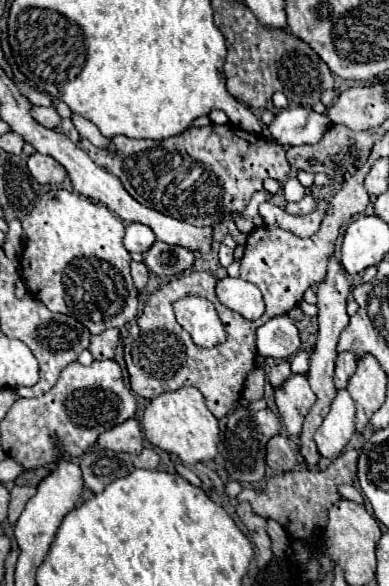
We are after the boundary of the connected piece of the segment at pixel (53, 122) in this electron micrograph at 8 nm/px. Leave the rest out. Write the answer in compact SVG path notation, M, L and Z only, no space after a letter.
M33 106L31 108L31 116L43 124L45 128L59 128L61 124L61 116L57 114L55 108L43 108L43 106Z

